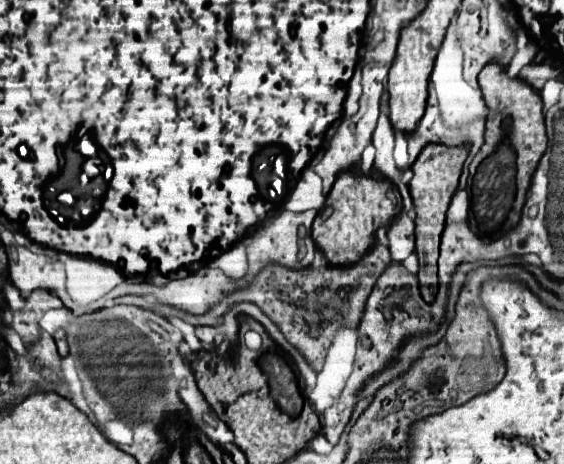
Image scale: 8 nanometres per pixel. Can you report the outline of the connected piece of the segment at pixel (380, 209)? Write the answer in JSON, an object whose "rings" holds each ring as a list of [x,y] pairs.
{"rings":[[[345,171],[337,177],[329,197],[327,207],[333,209],[333,213],[323,219],[321,215],[315,217],[311,227],[311,237],[315,241],[315,247],[323,251],[327,265],[331,267],[349,267],[361,261],[373,249],[377,241],[377,229],[387,227],[395,217],[401,213],[401,195],[395,185],[389,181],[365,177],[357,171]]]}

